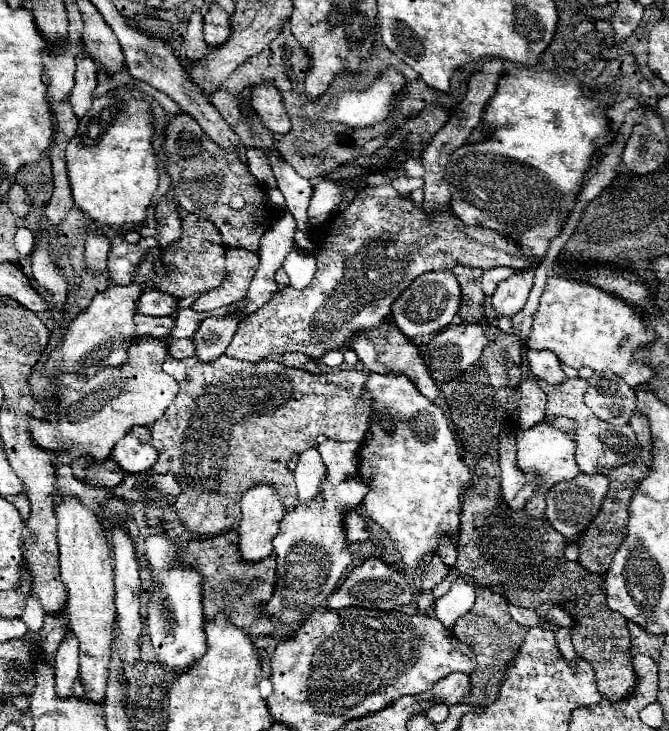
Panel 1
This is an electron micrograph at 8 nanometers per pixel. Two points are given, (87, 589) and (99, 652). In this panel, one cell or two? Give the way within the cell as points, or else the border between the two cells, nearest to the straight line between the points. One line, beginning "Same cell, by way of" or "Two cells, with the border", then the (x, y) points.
Same cell, by way of (91, 621)

